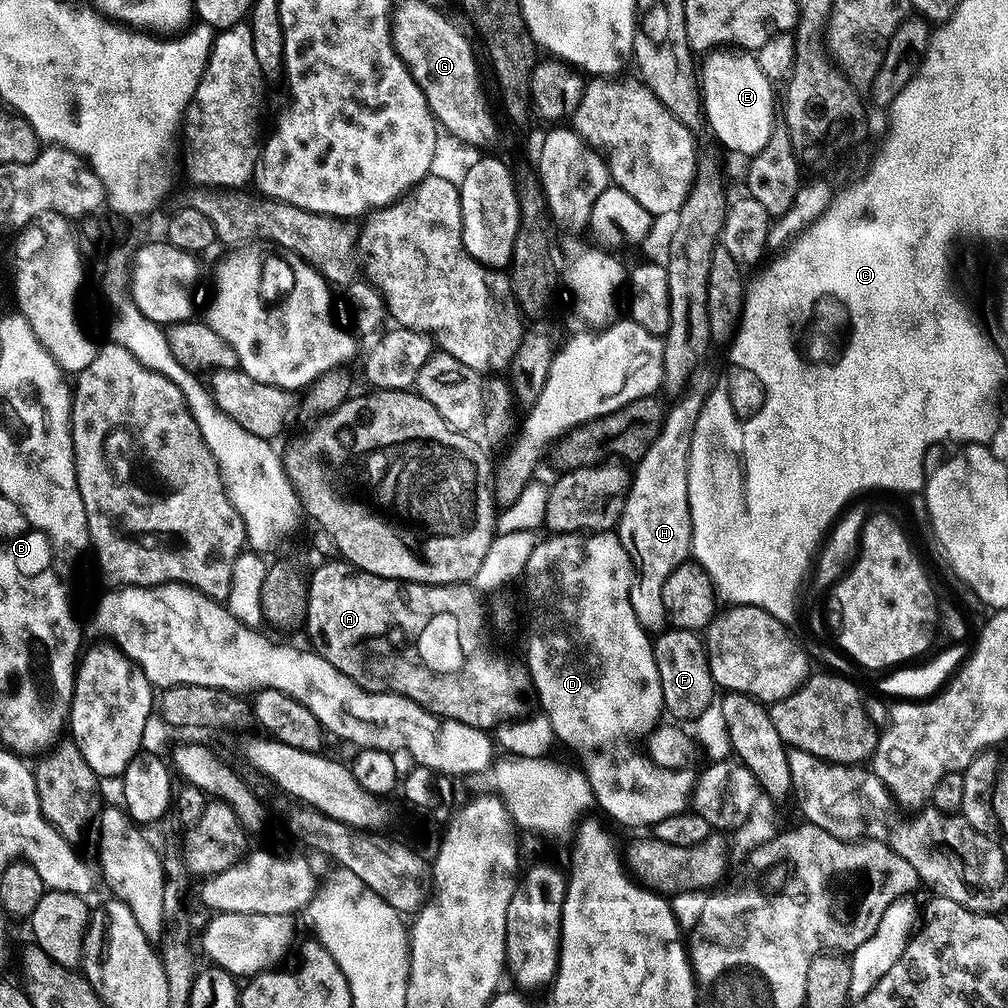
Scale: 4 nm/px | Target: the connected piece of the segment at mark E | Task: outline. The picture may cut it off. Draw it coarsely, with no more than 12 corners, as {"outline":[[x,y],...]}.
{"outline":[[748,50],[698,64],[707,128],[756,156],[774,131],[773,81]]}

